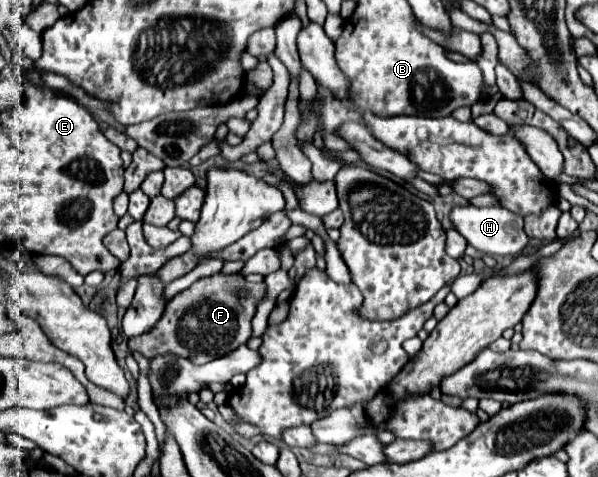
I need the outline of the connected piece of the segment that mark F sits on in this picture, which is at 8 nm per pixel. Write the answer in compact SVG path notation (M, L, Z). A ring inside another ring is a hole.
M215 273L211 277L203 277L167 303L165 315L161 315L153 331L127 339L127 345L131 351L137 351L147 359L161 353L175 353L193 361L195 365L203 365L221 355L227 355L229 351L235 351L239 345L243 345L251 337L251 319L257 311L257 305L265 299L265 293L267 293L265 283L249 283L241 273L235 273L235 275ZM237 291L249 291L249 295L241 299ZM191 315L193 319L195 317L199 319L197 323L199 323L199 329L203 331L199 337L197 337L199 331L195 331L195 325L189 323Z

